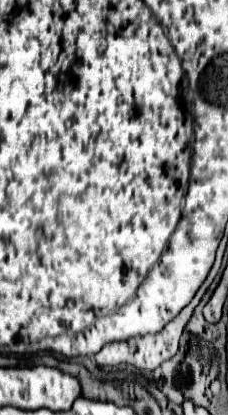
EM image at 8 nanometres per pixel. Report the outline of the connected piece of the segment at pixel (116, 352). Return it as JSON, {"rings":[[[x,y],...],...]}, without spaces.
{"rings":[[[201,291],[195,295],[195,299],[173,319],[169,321],[159,333],[155,335],[145,335],[145,337],[139,337],[139,339],[129,339],[129,341],[123,341],[123,343],[113,343],[113,345],[105,345],[105,349],[101,349],[93,361],[99,365],[99,367],[117,367],[117,365],[131,365],[139,371],[155,371],[161,363],[165,363],[167,359],[171,359],[175,353],[177,353],[177,345],[179,345],[179,339],[181,339],[181,333],[187,325],[187,321],[191,319],[197,303],[201,299]]]}

